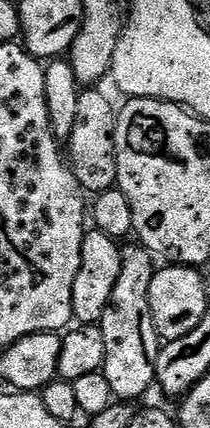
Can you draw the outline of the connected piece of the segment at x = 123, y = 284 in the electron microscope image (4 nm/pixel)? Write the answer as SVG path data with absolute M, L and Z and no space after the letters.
M140 243L133 244L121 246L120 279L116 279L116 287L112 287L112 299L108 303L100 322L104 335L104 351L106 352L106 362L102 364L100 372L107 377L113 396L122 403L137 402L137 397L144 396L149 391L150 385L152 389L156 381L158 350L160 348L160 338L152 323L152 311L148 307L148 287L156 272L155 258L150 250L144 248Z

